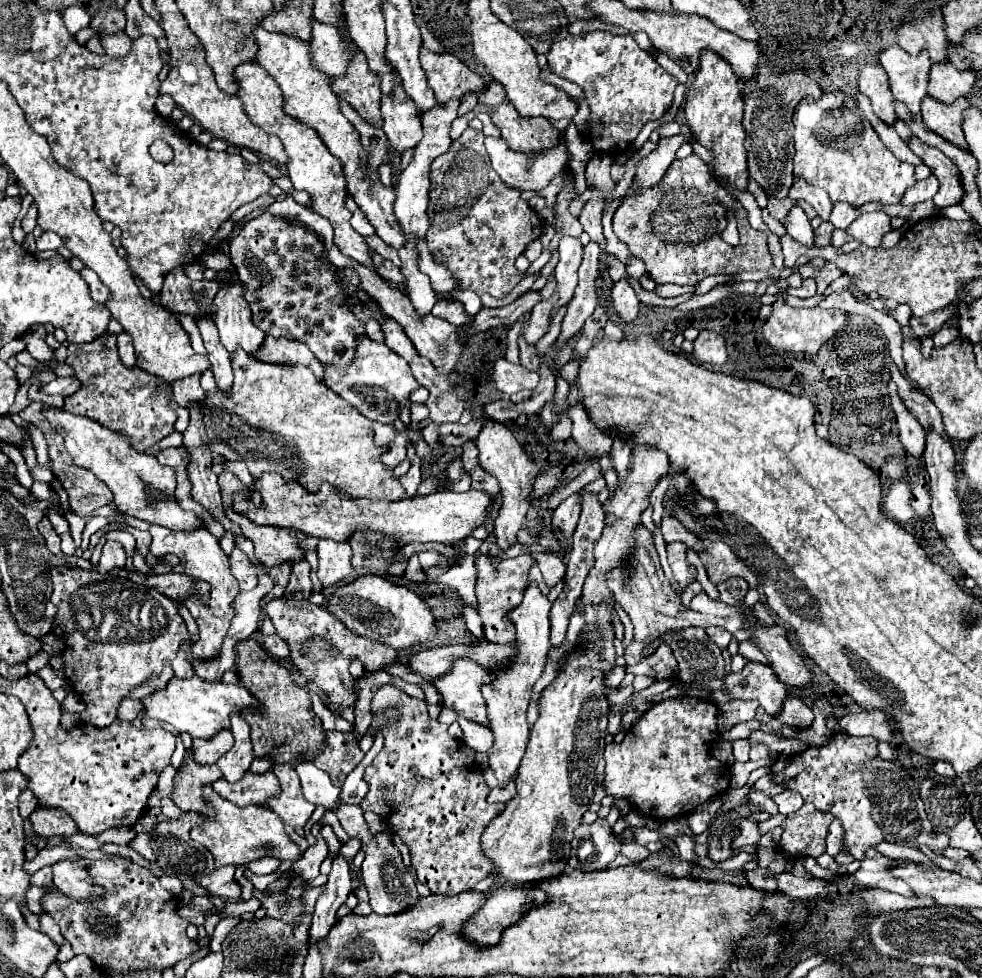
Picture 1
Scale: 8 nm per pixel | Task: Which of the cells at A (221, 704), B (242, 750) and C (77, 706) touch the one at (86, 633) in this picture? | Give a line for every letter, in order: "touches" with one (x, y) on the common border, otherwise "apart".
A: touches (184, 678)
B: apart
C: touches (81, 701)

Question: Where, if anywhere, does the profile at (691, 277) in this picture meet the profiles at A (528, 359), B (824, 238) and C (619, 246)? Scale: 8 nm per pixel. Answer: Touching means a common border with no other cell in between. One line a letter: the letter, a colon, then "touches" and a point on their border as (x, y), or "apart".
A: apart
B: apart
C: touches (615, 233)

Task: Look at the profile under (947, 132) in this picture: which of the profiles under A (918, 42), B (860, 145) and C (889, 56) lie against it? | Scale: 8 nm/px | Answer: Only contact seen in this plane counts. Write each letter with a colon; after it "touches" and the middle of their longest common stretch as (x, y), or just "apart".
A: apart
B: apart
C: touches (920, 109)

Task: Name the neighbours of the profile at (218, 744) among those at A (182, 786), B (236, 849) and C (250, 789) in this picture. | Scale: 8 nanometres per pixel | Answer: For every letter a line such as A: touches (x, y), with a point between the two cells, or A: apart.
A: touches (198, 762)
B: apart
C: apart

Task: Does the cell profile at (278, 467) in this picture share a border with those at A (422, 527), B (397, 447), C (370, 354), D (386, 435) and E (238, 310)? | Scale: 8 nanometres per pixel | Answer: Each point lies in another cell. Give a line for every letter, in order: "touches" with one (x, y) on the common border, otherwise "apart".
A: touches (329, 484)
B: touches (384, 462)
C: touches (347, 401)
D: touches (375, 441)
E: touches (244, 351)

